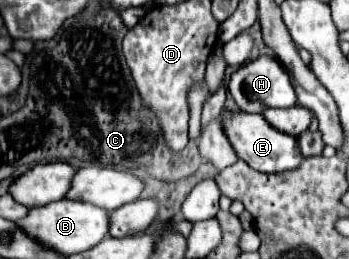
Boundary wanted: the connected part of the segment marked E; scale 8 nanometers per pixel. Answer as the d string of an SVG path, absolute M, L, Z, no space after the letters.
M222 111L222 115L224 115L226 135L228 135L236 155L242 161L246 161L252 169L262 171L262 173L282 173L282 171L290 171L290 169L298 169L302 165L304 155L296 143L296 137L274 129L272 125L268 125L268 121L262 115L248 115L244 111L238 111L238 113Z

